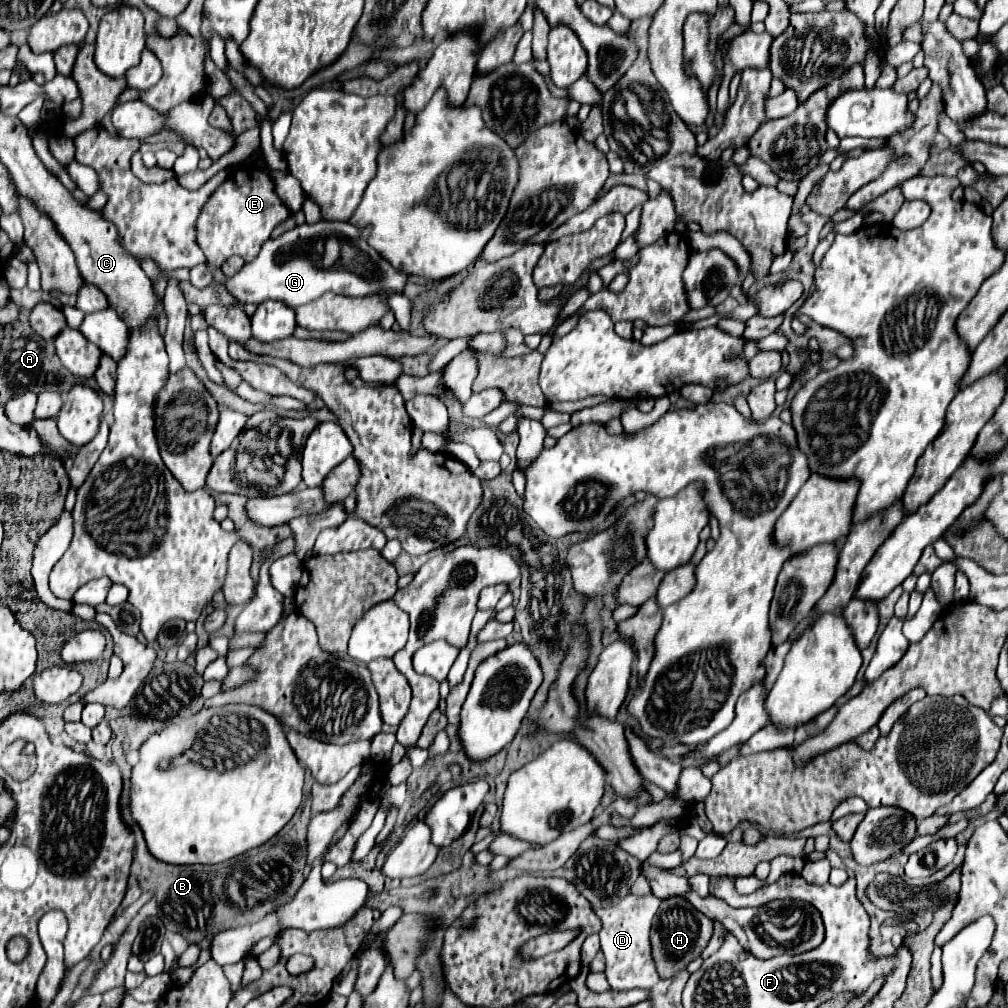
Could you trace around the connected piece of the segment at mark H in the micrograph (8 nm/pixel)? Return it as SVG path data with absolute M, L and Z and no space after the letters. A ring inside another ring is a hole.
M662 899L660 911L652 925L652 955L656 961L656 967L662 977L672 977L678 971L686 969L686 965L700 957L702 949L708 945L712 935L712 921L702 915L694 905L688 905L684 899Z

